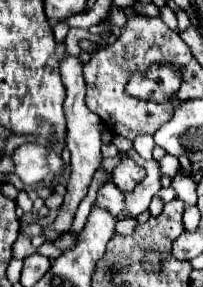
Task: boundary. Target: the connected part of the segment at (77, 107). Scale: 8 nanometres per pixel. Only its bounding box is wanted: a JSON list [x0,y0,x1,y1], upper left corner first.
[44,58,104,240]

